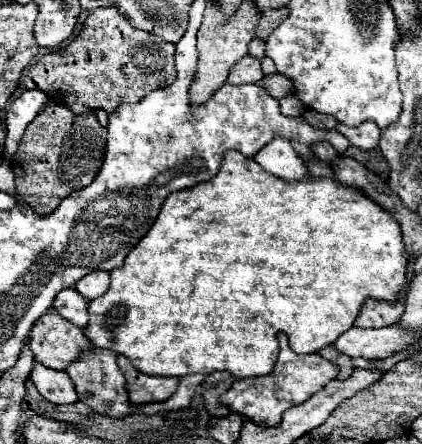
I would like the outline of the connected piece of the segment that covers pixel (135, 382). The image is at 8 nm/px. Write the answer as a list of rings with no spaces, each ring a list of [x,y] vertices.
[[[118,358],[118,368],[126,378],[126,388],[132,404],[148,404],[148,402],[164,402],[168,400],[176,388],[178,378],[158,378],[158,376],[146,376],[132,368],[130,360]]]

